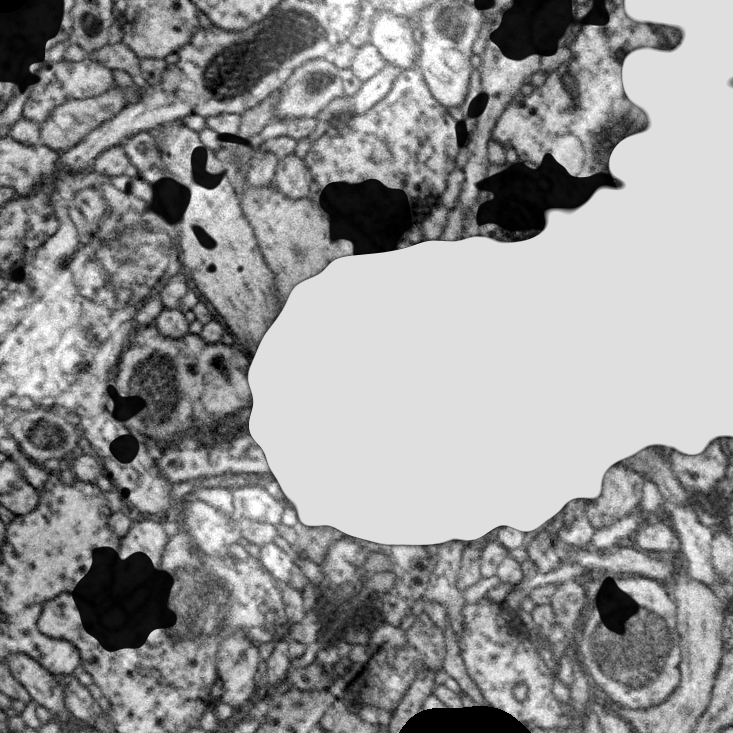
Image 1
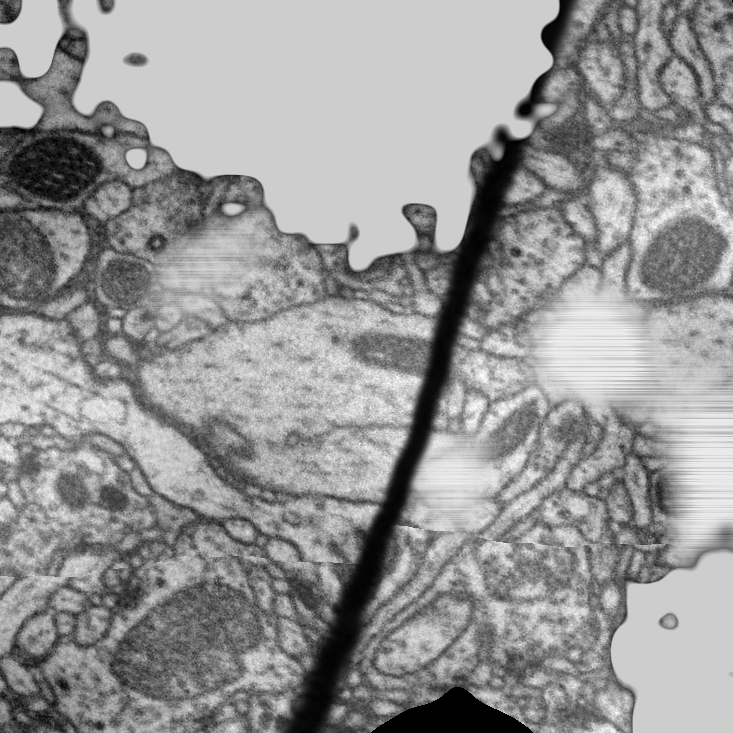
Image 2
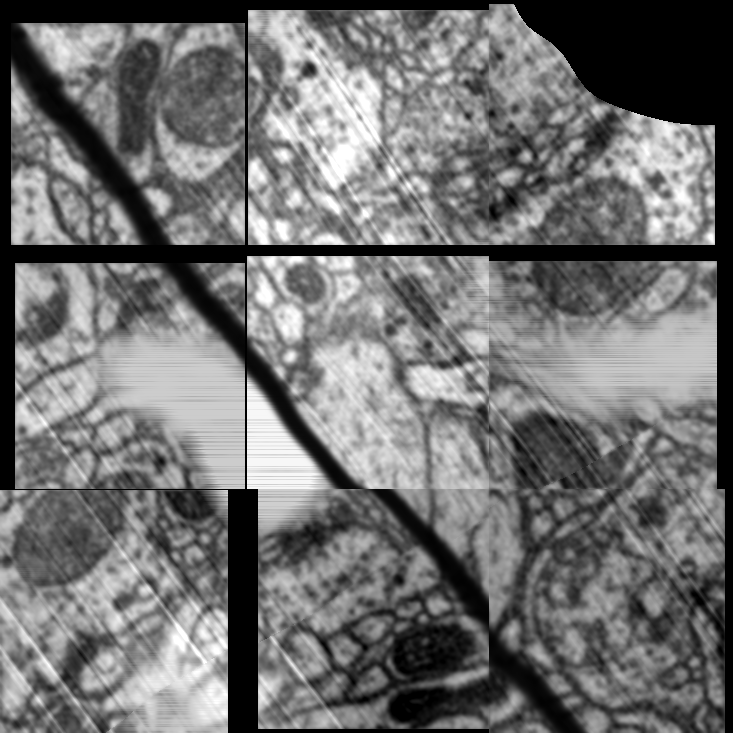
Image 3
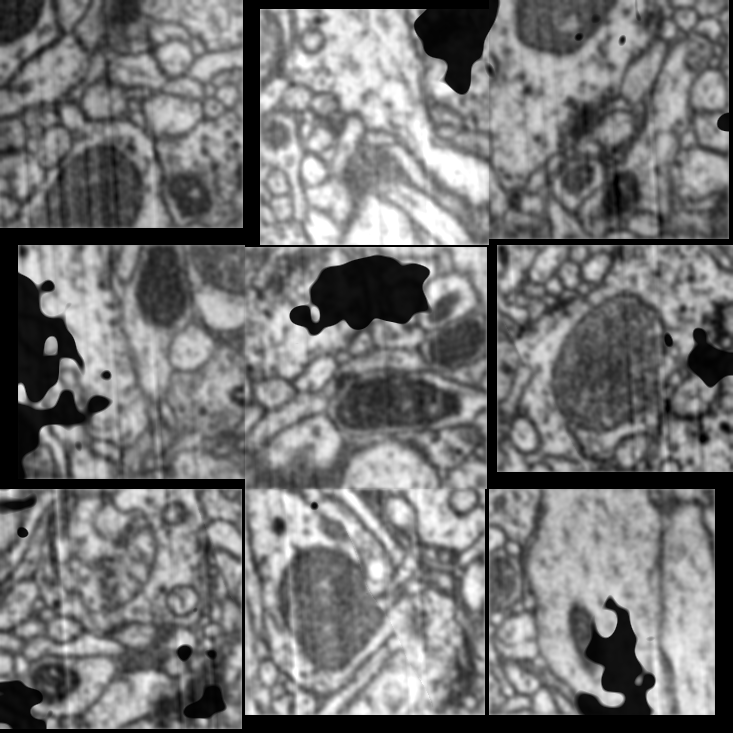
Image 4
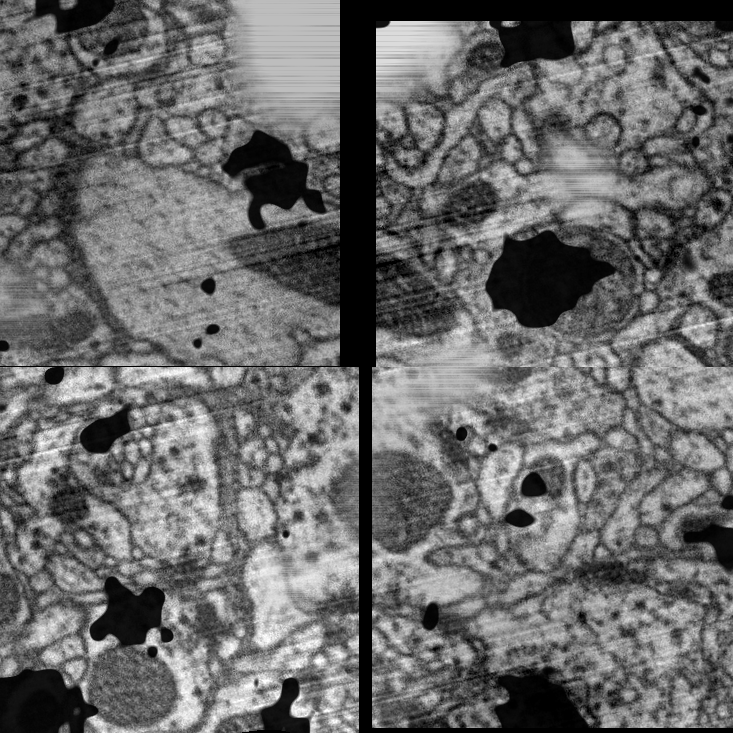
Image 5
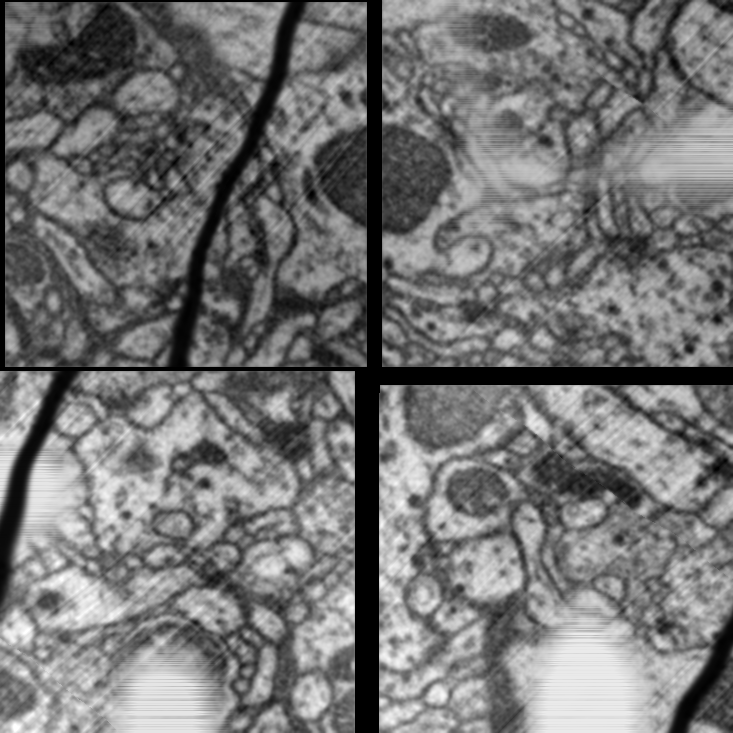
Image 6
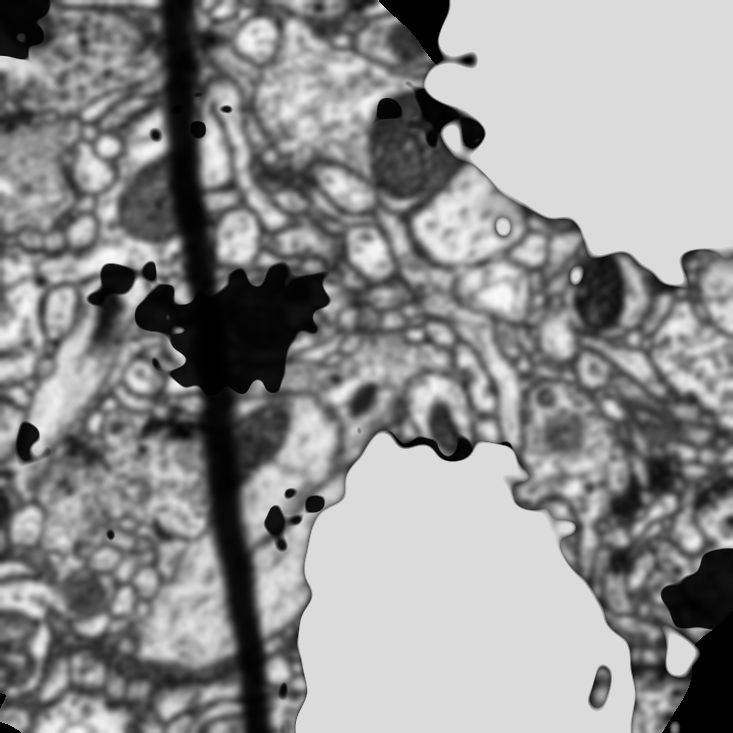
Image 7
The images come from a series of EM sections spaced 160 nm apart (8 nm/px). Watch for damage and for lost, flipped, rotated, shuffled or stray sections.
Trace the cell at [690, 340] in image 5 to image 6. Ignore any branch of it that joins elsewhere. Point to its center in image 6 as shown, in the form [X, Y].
[308, 701]

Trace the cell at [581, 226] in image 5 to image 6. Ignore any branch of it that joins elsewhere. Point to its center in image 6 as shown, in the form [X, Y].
[217, 612]

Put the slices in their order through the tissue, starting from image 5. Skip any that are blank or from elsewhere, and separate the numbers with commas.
5, 6, 7, 2, 4, 3, 1

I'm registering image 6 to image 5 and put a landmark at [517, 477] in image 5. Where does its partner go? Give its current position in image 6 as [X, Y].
[518, 144]

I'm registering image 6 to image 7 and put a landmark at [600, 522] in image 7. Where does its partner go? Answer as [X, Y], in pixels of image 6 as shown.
[500, 290]

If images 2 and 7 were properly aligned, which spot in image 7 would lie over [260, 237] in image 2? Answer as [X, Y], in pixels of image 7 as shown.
[150, 460]

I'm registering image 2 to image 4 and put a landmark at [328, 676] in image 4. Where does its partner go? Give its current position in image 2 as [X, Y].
[404, 548]

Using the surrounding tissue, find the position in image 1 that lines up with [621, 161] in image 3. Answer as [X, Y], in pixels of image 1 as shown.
[190, 690]

